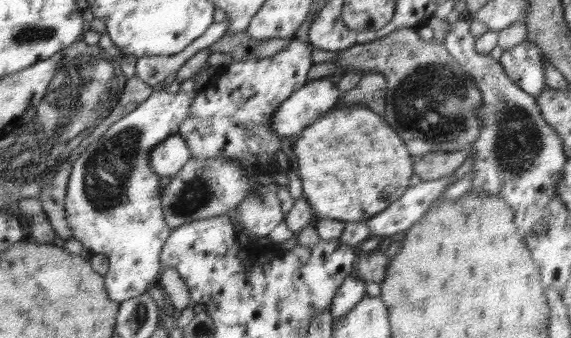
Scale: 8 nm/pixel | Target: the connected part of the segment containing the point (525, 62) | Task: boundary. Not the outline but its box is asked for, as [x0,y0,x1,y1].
[499,40,551,96]

